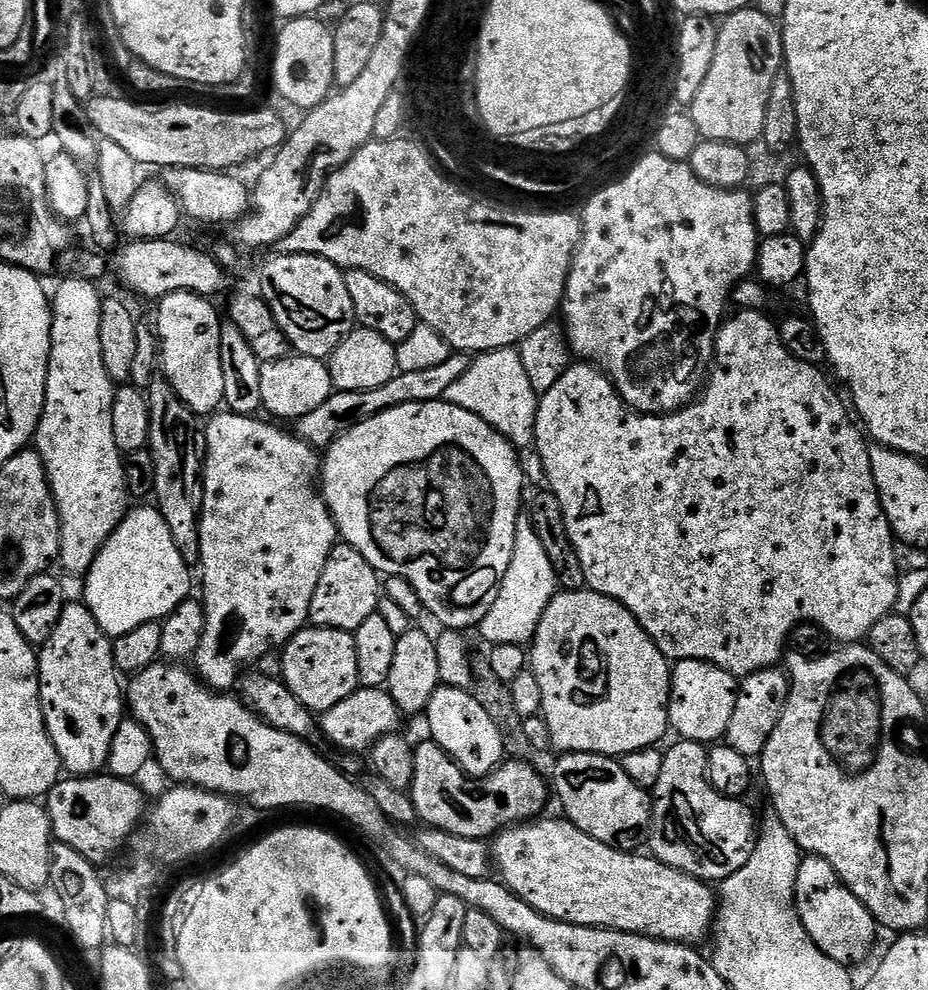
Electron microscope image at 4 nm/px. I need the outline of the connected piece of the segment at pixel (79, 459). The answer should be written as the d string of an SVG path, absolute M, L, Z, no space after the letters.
M80 279L84 280L62 281L60 289L54 292L54 299L52 300L52 349L50 350L50 362L48 363L46 398L44 399L44 413L40 419L40 424L36 428L34 448L35 451L40 453L40 457L44 463L44 469L48 471L48 485L52 488L52 497L56 499L56 511L60 513L59 563L64 563L72 572L84 574L92 567L92 563L96 561L96 556L100 553L100 547L108 541L110 534L114 534L114 530L124 518L124 513L129 507L128 484L130 485L130 480L126 475L126 468L124 472L124 459L126 459L126 456L116 440L116 431L114 430L114 422L112 421L112 407L114 406L117 385L114 383L112 375L106 370L106 362L102 354L102 334L100 333L100 327L102 326L102 318L100 317L102 295L100 296L99 290L92 285L95 283L93 283L91 279Z

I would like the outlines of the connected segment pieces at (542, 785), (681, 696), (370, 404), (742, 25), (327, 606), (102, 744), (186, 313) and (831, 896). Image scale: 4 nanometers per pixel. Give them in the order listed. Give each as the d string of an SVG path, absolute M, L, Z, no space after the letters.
M435 742L427 743L415 749L410 787L417 817L427 827L440 828L462 838L484 840L509 826L535 821L547 806L550 784L540 777L534 765L508 758L490 775L477 779L466 775Z
M678 660L672 670L672 703L670 724L682 740L693 740L705 746L723 741L734 718L740 693L737 677L705 660Z
M453 351L442 366L429 366L426 370L399 371L390 382L384 383L374 390L368 391L333 391L330 398L312 410L310 414L304 415L295 421L294 432L301 440L308 442L315 448L329 447L342 433L349 432L358 422L364 422L366 418L374 414L382 413L394 406L406 404L421 404L431 400L444 400L446 390L466 374L466 370L473 362L473 357L466 352Z
M752 6L723 17L712 65L690 105L701 137L741 146L759 141L764 134L771 87L785 64L784 33L773 17Z
M340 542L332 549L330 558L322 570L322 578L318 578L318 586L314 590L314 598L310 602L308 619L317 628L337 628L343 632L355 633L356 628L362 626L362 622L366 622L366 618L377 615L381 599L382 580L376 569L370 566L370 562L366 562L366 558L362 558L362 554L358 550Z
M68 602L50 638L39 649L38 659L40 705L50 738L60 755L63 771L76 778L103 773L108 763L110 742L114 742L114 734L118 734L118 726L126 718L126 692L122 680L120 684L122 676L114 662L112 640L98 626L87 604Z
M175 292L158 301L157 308L160 309L156 312L156 320L154 319L154 331L160 341L158 360L162 365L163 379L171 384L180 401L197 414L215 413L225 403L222 331L220 332L220 316L212 304L215 303L209 297L200 296L196 292Z
M805 855L800 861L796 888L800 917L814 942L839 964L860 964L876 944L878 925L868 907L849 890L839 874L821 856Z

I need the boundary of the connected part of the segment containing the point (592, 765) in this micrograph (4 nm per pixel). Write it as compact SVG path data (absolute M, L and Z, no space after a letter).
M568 752L560 760L560 777L554 780L554 792L560 795L564 803L563 815L577 824L584 832L589 832L600 842L606 842L611 848L636 850L640 843L645 843L646 837L654 827L652 818L653 801L649 793L626 774L623 763L619 759L602 756L599 752Z

